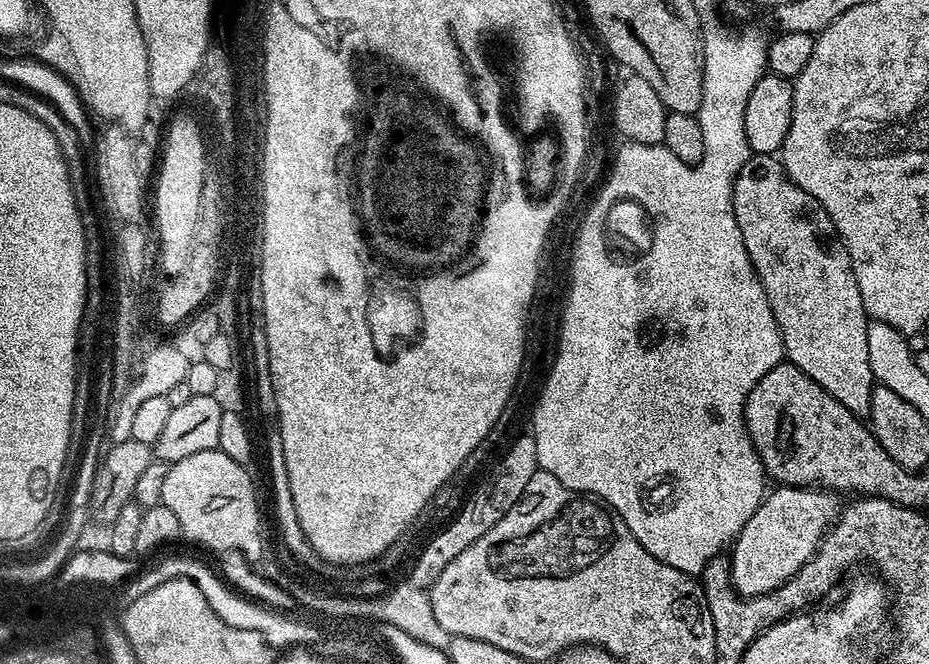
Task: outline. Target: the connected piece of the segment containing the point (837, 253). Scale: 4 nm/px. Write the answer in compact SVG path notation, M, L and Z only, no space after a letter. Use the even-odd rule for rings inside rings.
M772 154L749 155L748 160L742 166L742 170L738 170L738 174L732 183L732 209L734 210L734 218L738 222L738 230L742 230L742 242L746 242L746 254L762 282L762 290L766 290L766 298L770 302L772 313L776 319L776 329L779 330L784 343L784 354L787 363L798 366L798 370L802 370L807 376L814 378L814 382L818 382L818 386L822 386L822 390L826 390L826 394L830 394L835 400L842 402L842 406L846 406L846 410L850 410L861 418L867 417L874 387L874 379L870 370L869 347L866 346L866 334L870 317L862 306L862 294L858 294L858 282L854 278L854 270L848 257L848 251L842 246L828 248L831 246L832 240L834 244L832 219L829 218L824 207L810 193L799 188L789 178L783 163Z

